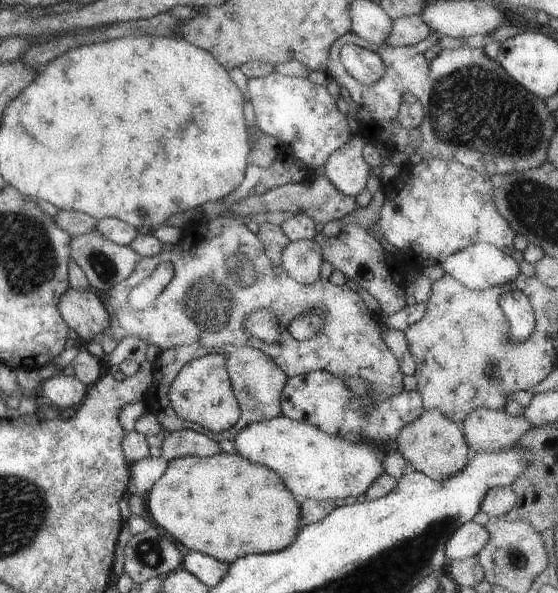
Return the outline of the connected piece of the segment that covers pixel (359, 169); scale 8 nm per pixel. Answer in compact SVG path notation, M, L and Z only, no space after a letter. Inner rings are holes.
M359 137L352 139L337 152L334 152L325 163L324 177L342 195L353 199L365 188L370 168L362 159L361 151L367 140Z

